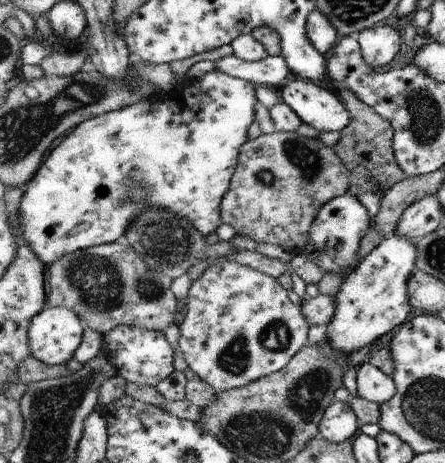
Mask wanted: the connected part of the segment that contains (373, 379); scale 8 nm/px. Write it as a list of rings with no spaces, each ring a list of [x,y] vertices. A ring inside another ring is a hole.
[[[369,361],[358,364],[358,395],[381,406],[395,396],[396,386],[392,377],[388,377]]]

